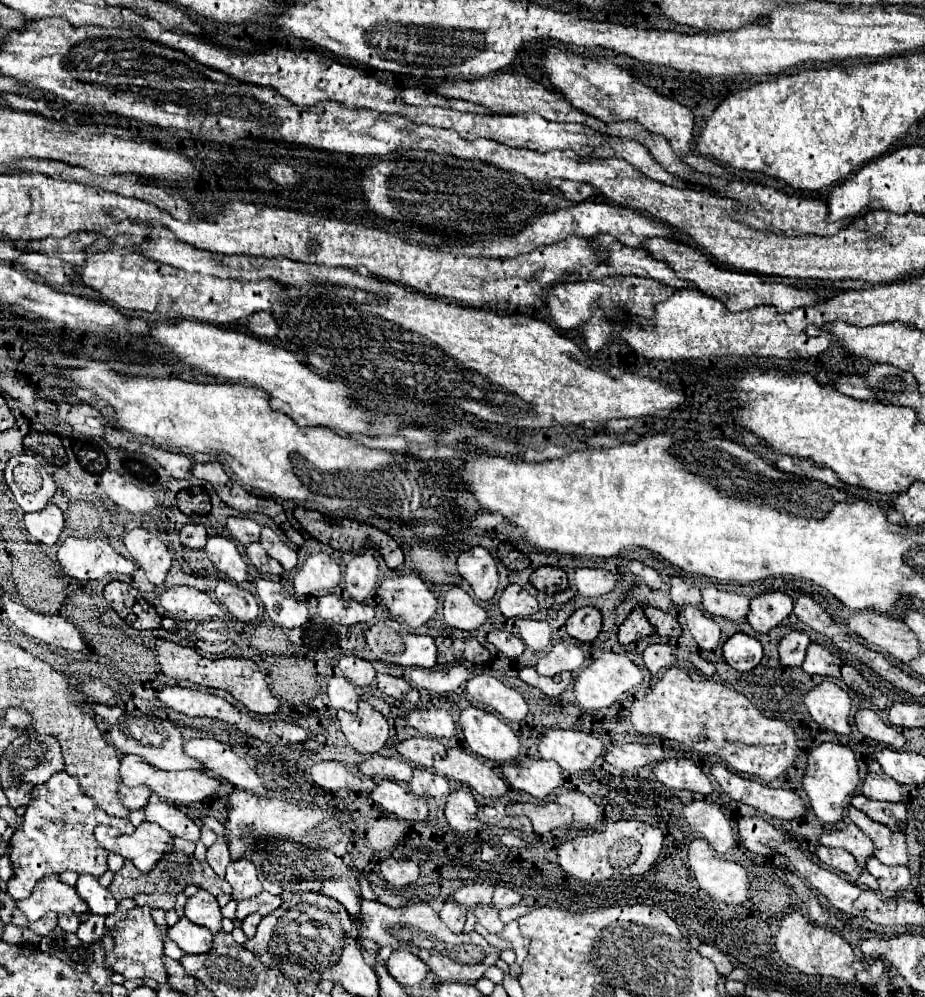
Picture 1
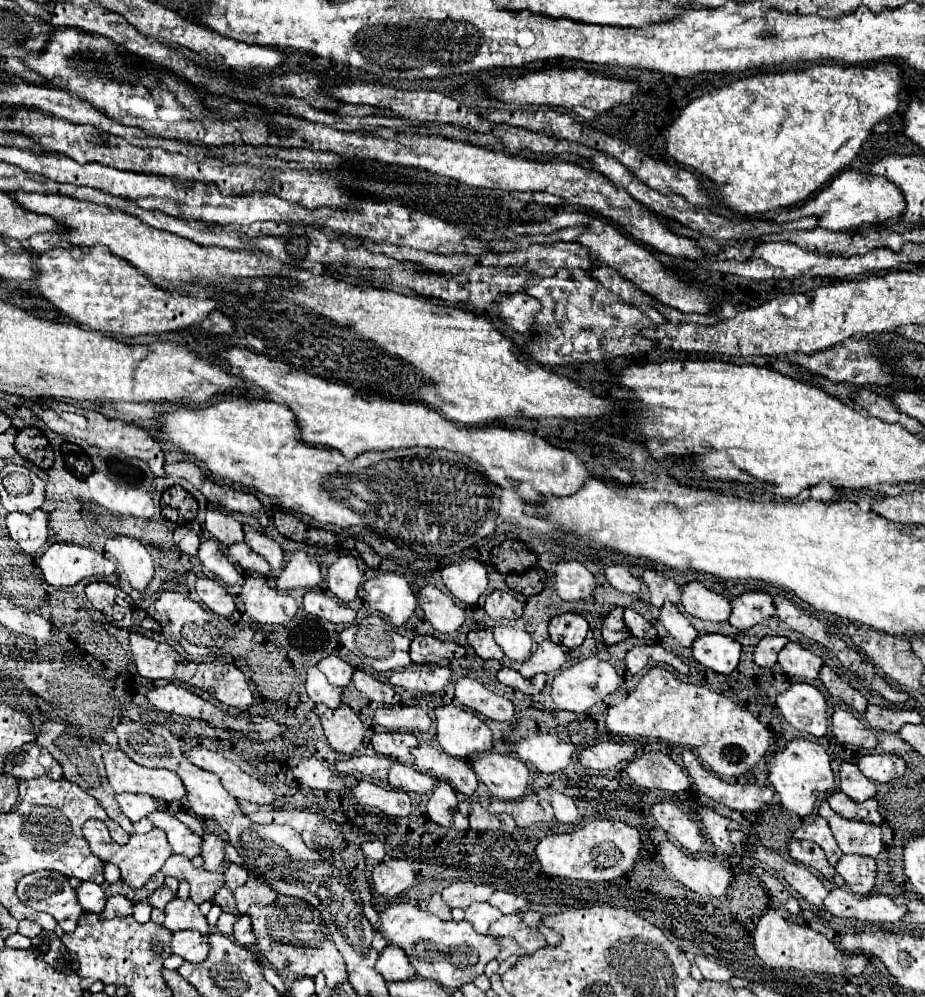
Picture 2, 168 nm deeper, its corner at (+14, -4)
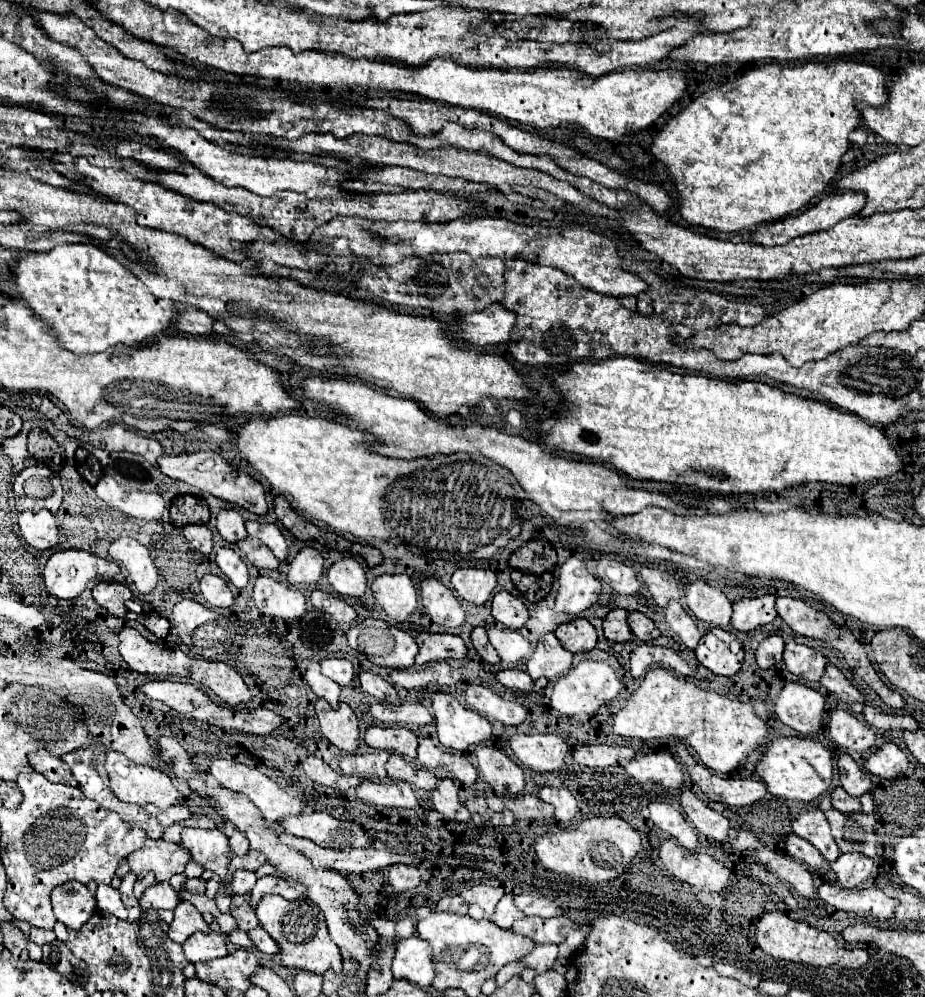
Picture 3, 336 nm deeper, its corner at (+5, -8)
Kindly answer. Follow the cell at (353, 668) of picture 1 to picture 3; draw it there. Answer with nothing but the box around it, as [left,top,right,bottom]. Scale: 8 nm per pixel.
[320,658,354,686]

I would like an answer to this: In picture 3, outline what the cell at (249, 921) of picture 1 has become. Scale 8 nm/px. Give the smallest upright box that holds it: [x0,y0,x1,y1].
[248,926,280,954]

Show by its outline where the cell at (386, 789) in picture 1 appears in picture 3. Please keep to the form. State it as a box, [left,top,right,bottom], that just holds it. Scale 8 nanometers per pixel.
[356,780,416,808]

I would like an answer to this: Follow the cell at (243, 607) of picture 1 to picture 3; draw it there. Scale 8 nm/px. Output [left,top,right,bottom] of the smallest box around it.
[200,574,234,608]

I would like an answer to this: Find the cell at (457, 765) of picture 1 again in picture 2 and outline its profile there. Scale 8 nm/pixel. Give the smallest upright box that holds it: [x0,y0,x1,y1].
[411,744,479,796]

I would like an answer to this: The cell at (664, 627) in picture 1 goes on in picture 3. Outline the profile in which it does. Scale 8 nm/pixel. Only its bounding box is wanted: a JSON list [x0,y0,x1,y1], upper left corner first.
[628,612,660,642]

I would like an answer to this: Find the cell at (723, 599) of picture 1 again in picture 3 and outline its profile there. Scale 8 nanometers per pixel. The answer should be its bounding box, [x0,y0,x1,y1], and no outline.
[684,582,732,628]

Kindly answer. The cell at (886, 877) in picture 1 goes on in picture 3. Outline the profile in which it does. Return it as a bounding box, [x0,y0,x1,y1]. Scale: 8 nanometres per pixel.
[830,852,876,888]

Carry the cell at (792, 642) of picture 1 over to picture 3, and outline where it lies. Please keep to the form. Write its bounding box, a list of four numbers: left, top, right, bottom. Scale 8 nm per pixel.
[756,636,784,668]

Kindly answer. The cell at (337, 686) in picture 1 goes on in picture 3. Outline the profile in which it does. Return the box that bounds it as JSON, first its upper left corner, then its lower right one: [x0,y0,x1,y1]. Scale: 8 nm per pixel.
[304,662,340,708]

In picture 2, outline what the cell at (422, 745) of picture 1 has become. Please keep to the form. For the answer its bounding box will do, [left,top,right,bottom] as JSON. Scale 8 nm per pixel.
[371,732,419,764]

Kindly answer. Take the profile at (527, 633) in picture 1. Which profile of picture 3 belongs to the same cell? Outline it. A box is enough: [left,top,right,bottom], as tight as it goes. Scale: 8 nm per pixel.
[488,626,534,662]

